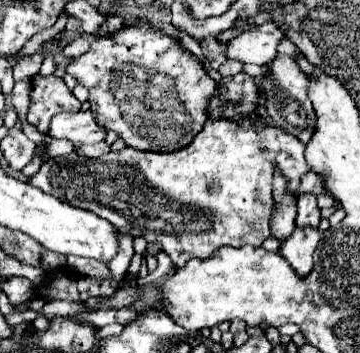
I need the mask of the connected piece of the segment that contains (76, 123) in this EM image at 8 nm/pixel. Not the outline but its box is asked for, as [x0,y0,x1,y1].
[47,110,107,146]

